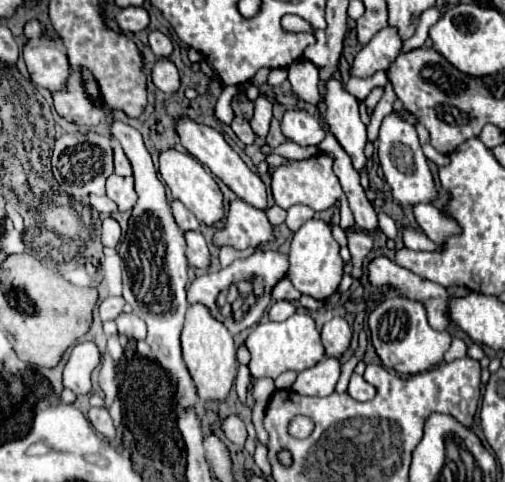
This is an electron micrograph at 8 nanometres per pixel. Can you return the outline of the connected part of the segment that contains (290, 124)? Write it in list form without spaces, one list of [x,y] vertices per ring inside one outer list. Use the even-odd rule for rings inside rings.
[[[299,108],[285,112],[281,120],[281,132],[301,146],[317,146],[325,138],[325,130],[319,126],[319,120]]]

